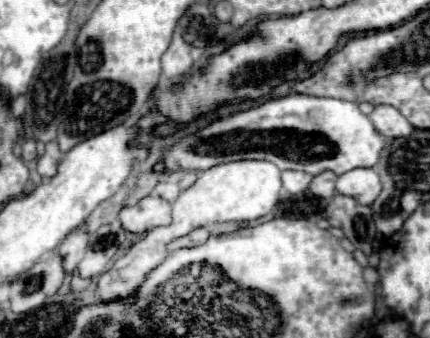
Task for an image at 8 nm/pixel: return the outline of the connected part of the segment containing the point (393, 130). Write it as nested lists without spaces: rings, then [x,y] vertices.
[[[392,105],[374,107],[370,119],[386,137],[408,137],[414,131],[414,125]]]

